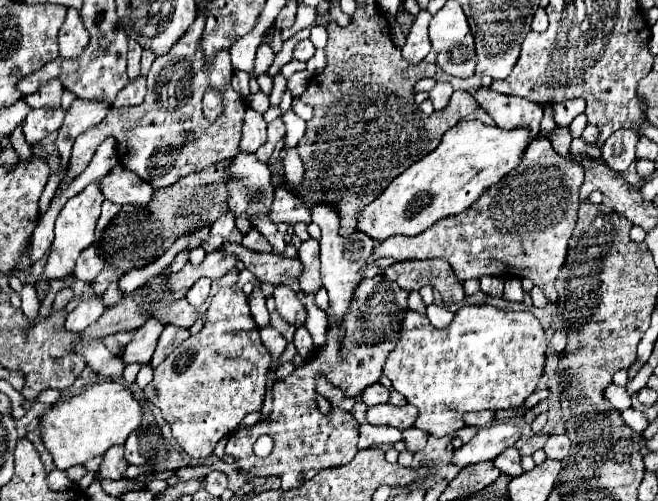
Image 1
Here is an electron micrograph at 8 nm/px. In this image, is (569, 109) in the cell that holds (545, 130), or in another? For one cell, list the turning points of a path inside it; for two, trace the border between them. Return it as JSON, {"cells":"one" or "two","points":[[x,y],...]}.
{"cells":"two","points":[[552,104],[553,120],[556,121],[556,123],[559,126]]}

